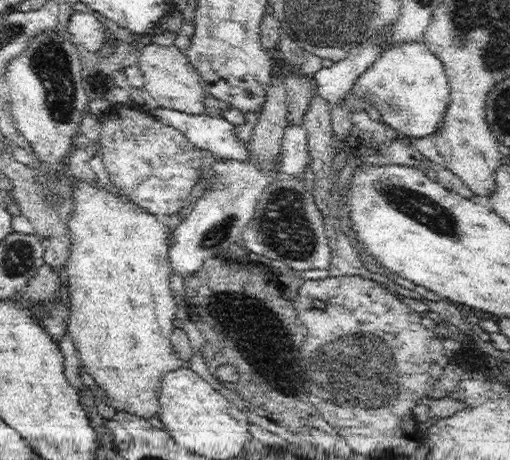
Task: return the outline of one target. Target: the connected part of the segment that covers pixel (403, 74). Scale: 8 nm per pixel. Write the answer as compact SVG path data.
M424 41L382 47L378 59L359 75L352 91L366 102L372 102L381 115L380 121L400 134L420 139L440 132L451 93L441 61Z

